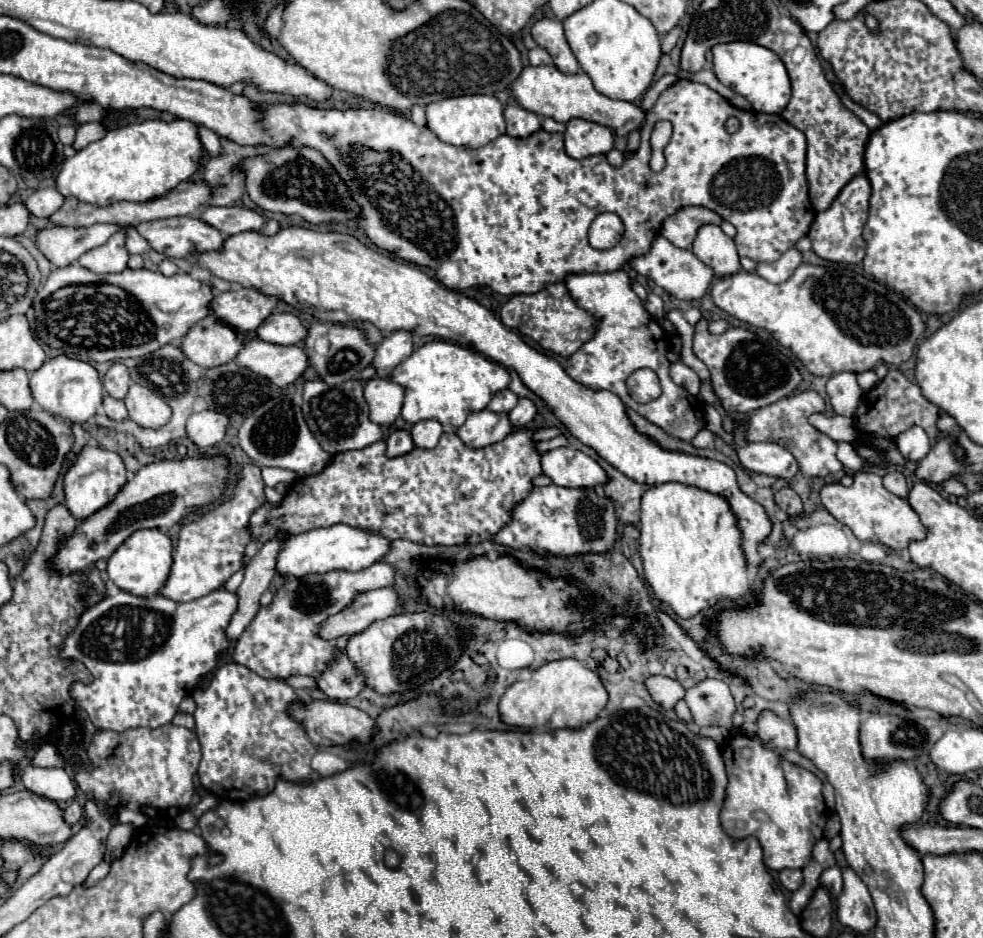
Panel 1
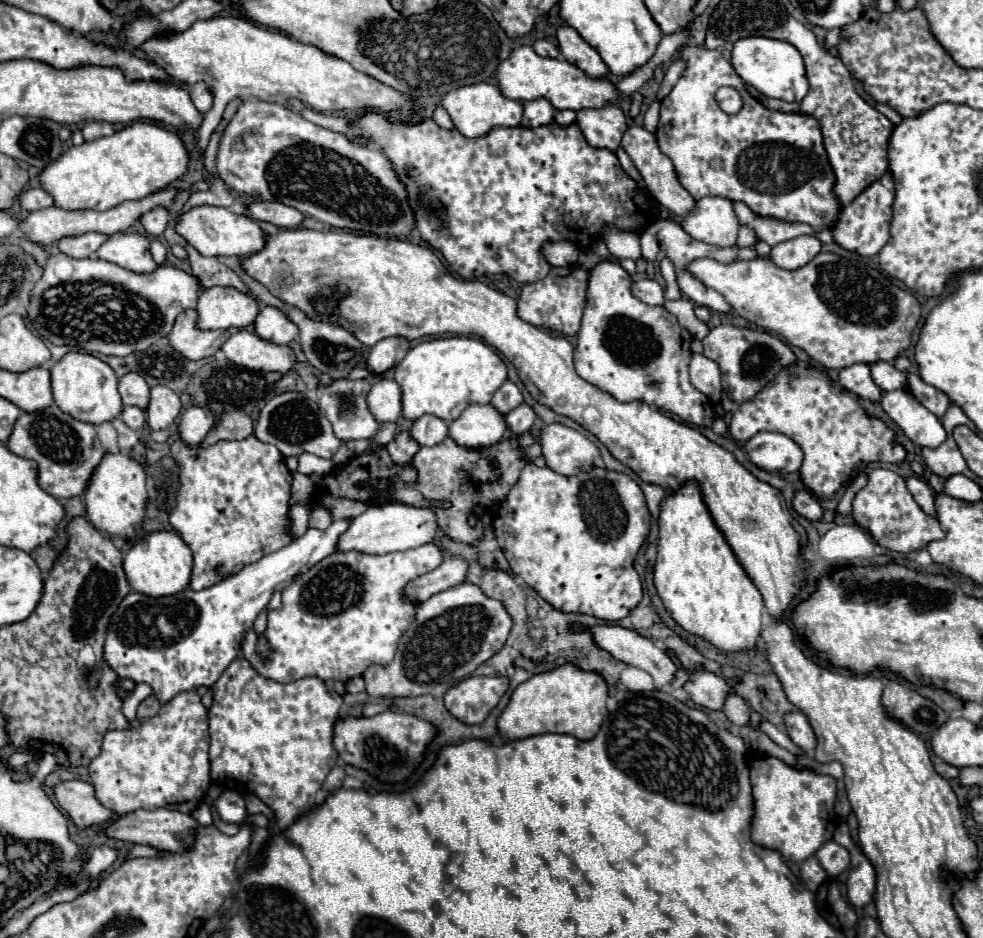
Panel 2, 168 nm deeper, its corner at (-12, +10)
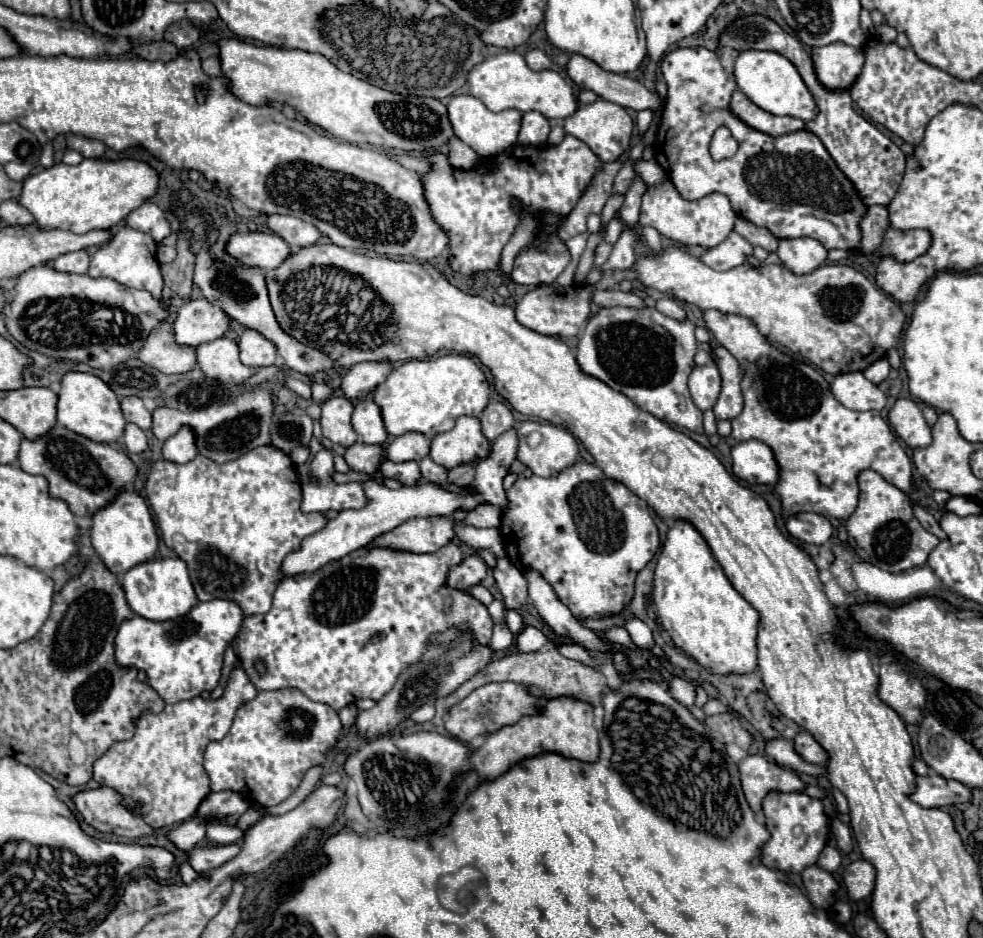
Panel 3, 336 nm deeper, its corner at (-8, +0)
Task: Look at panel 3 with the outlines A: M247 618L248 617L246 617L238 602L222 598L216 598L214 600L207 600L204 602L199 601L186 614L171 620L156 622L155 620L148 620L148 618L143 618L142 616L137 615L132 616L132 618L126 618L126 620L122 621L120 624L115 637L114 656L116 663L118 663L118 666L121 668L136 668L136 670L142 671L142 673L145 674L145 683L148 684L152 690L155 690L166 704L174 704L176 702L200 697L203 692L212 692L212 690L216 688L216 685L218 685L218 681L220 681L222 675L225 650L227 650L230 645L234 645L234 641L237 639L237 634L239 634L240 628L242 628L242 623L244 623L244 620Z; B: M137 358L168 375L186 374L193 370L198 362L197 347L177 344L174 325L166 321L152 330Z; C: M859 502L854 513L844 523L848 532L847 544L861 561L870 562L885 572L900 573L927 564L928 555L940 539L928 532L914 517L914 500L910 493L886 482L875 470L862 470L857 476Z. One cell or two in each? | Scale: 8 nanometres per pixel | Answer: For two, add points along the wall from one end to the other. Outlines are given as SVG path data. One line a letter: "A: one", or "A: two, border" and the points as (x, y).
A: one
B: one
C: one

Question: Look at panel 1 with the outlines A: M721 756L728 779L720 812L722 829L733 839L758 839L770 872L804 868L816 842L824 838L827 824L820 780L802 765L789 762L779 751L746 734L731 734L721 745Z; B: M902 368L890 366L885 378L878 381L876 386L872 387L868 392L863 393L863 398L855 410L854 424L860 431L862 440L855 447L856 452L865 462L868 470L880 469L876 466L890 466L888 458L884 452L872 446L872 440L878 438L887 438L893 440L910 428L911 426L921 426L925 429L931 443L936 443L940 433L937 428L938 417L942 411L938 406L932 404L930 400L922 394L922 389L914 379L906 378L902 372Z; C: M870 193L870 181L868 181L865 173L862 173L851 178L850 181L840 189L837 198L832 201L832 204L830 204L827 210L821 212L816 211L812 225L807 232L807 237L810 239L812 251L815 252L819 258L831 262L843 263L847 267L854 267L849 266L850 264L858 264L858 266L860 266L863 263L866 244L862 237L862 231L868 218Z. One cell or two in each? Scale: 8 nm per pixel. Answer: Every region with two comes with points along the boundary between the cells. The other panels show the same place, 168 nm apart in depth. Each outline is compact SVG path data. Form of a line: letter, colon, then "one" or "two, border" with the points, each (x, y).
A: one
B: one
C: one

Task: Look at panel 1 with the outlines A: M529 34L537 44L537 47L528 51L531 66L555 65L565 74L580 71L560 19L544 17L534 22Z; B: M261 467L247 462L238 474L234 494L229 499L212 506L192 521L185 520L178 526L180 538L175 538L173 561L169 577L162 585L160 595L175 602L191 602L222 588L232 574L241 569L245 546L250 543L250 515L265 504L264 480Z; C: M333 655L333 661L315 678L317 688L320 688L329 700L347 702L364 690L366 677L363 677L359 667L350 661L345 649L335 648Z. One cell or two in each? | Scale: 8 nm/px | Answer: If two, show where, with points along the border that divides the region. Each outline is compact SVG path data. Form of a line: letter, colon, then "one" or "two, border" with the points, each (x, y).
A: two, border (537, 46), (540, 45), (545, 49), (552, 58), (553, 64)
B: one
C: one

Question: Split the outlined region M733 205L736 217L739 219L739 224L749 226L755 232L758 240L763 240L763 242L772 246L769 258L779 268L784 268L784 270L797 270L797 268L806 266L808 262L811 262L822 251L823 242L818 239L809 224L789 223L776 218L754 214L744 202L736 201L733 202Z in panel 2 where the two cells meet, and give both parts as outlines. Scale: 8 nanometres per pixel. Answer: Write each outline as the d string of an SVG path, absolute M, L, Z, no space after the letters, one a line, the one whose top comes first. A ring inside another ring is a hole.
M736 201L733 202L733 205L739 224L749 226L755 232L758 240L763 240L772 247L798 236L816 234L809 224L789 223L776 218L754 214L744 202Z
M816 234L798 236L772 247L769 258L779 268L797 270L811 262L822 251L822 245Z

